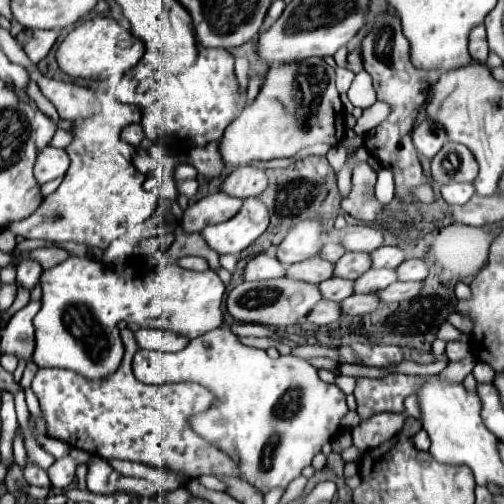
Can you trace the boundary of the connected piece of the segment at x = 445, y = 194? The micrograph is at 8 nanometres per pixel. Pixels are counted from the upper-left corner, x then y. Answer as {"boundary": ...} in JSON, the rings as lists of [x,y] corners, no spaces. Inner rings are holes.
{"boundary":[[[448,183],[442,185],[442,199],[448,205],[466,205],[470,197],[474,195],[474,185],[472,183]]]}

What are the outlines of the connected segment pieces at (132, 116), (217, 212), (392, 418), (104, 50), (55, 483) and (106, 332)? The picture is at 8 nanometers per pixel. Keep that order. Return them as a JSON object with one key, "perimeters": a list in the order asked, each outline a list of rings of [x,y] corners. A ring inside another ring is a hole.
{"perimeters":[[[[114,97],[98,99],[102,105],[100,113],[90,119],[74,121],[74,141],[66,147],[72,163],[62,185],[48,197],[44,197],[40,209],[8,229],[26,239],[46,239],[52,243],[76,241],[88,247],[106,249],[110,241],[118,239],[130,225],[146,221],[156,205],[158,197],[142,189],[144,175],[132,165],[134,147],[120,141],[120,131],[128,123],[140,121],[140,109],[122,105]]],[[[226,193],[206,195],[198,203],[190,205],[182,217],[182,229],[186,233],[200,233],[210,223],[220,223],[234,217],[242,207],[242,199],[230,197]]],[[[378,413],[366,421],[360,421],[360,425],[352,427],[354,447],[358,447],[360,453],[376,449],[394,437],[394,433],[400,433],[404,421],[406,413]]],[[[92,17],[76,25],[56,51],[56,61],[62,73],[72,79],[106,79],[110,75],[122,75],[132,69],[144,55],[144,43],[138,41],[130,31],[122,29],[110,17]]],[[[78,449],[70,451],[62,459],[56,459],[52,463],[52,467],[48,469],[48,477],[50,477],[52,487],[56,487],[56,489],[68,487],[76,477],[76,467],[86,465],[88,461],[90,461],[90,453],[84,453],[84,451],[78,451]]],[[[68,257],[66,261],[62,261],[60,265],[52,267],[52,269],[46,269],[40,277],[40,283],[42,283],[42,309],[36,313],[34,317],[34,353],[32,353],[32,361],[38,365],[38,367],[64,367],[64,369],[74,369],[78,371],[80,375],[84,377],[90,377],[92,381],[94,379],[104,379],[106,375],[114,373],[122,361],[122,355],[124,355],[124,345],[120,341],[120,335],[118,335],[118,323],[125,321],[128,324],[135,323],[140,327],[162,329],[169,328],[170,331],[182,335],[182,337],[188,337],[188,339],[194,339],[198,335],[204,335],[216,327],[222,325],[222,295],[224,295],[224,283],[220,281],[220,277],[208,269],[208,271],[190,271],[190,269],[182,269],[178,265],[152,265],[152,263],[126,263],[126,265],[118,265],[118,267],[108,267],[104,265],[102,261],[96,261],[92,257]]]]}

